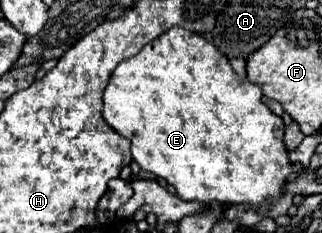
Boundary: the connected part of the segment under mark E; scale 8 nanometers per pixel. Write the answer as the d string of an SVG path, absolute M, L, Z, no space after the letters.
M173 26L167 32L163 32L159 38L155 38L153 42L149 42L139 54L135 54L133 58L121 62L111 78L109 84L103 92L103 120L117 130L121 136L125 136L131 142L131 152L133 152L133 160L141 166L141 170L151 172L163 180L167 180L167 184L171 184L175 188L175 192L183 198L183 200L199 200L201 204L211 204L213 200L217 202L225 202L225 204L243 204L243 202L251 202L251 204L261 204L265 200L277 200L283 194L283 186L287 176L293 172L291 170L291 162L287 158L287 148L283 144L283 120L279 116L275 116L263 102L261 102L261 88L257 88L255 84L251 84L247 78L241 78L235 74L235 70L231 68L229 60L211 44L207 42L201 34L189 32L181 26Z

